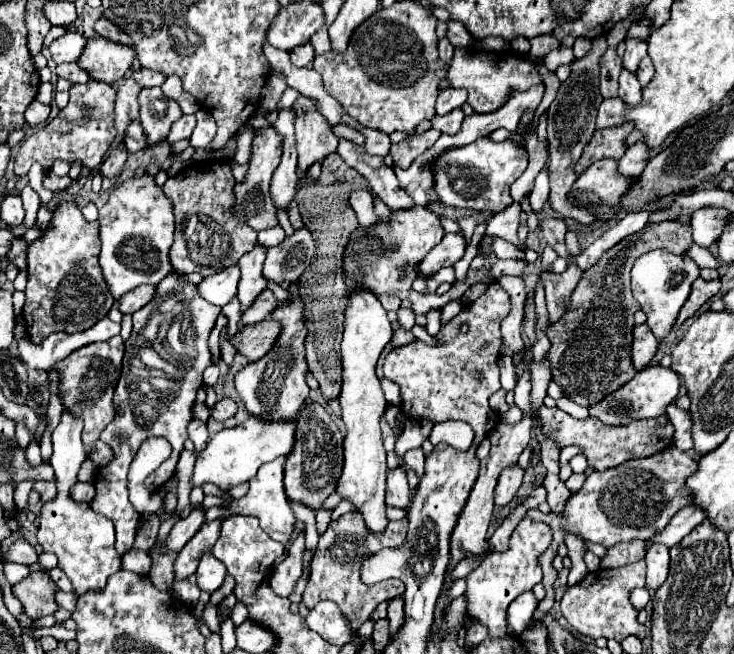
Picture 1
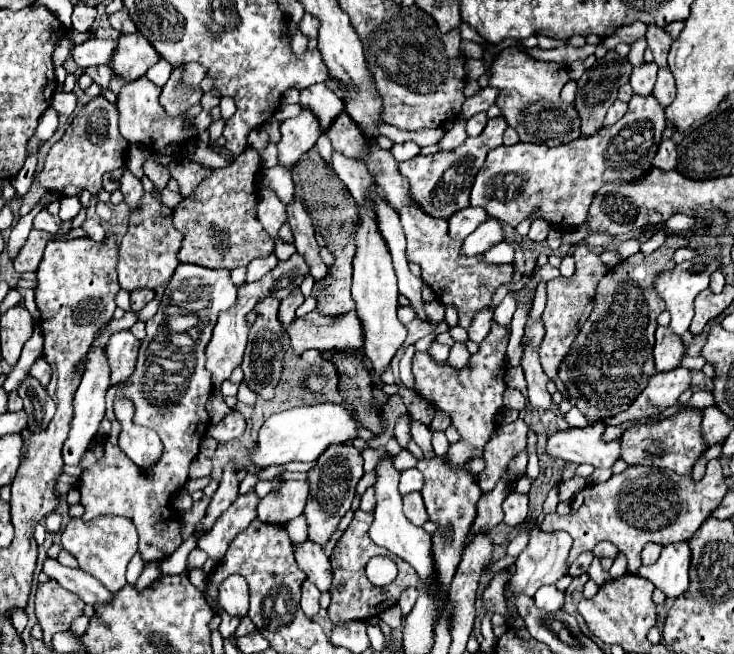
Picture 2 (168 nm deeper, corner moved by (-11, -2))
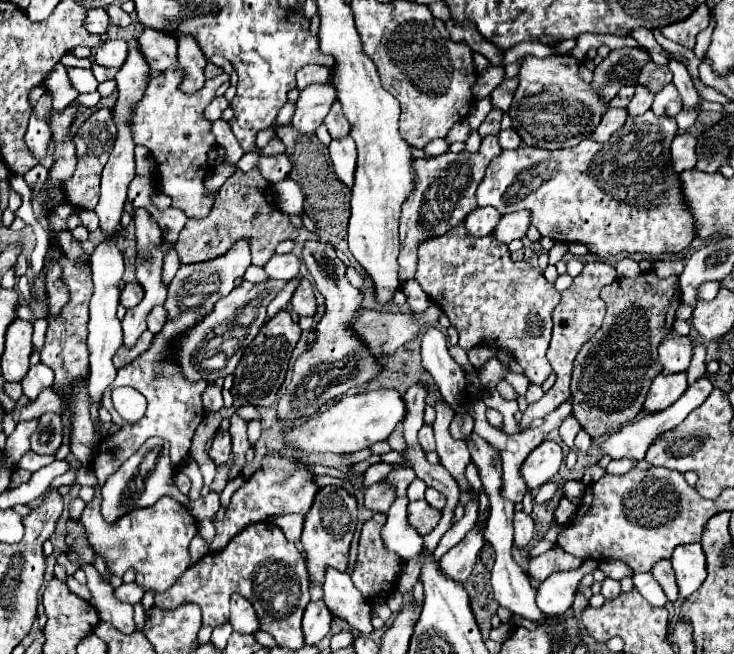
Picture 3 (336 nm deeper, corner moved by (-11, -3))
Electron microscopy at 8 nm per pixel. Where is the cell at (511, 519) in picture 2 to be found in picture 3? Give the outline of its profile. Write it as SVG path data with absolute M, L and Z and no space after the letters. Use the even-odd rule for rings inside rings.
M517 510L515 518L513 518L513 526L515 526L515 546L525 548L529 544L529 540L533 538L533 518L531 518L531 514Z

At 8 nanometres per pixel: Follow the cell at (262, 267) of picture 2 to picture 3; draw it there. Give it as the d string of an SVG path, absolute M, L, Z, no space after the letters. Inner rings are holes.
M273 254L271 260L265 264L265 272L269 278L291 280L299 272L299 258L295 254Z

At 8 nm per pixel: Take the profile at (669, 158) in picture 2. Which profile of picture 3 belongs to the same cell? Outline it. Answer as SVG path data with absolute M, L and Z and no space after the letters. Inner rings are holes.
M677 134L673 144L671 144L671 164L675 172L691 170L695 168L697 154L695 154L695 136L691 134Z

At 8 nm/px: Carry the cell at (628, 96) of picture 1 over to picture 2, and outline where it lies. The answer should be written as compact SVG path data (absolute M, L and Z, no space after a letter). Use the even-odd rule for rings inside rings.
M633 95L623 119L599 129L595 135L579 137L559 147L501 145L489 151L471 189L471 205L483 207L489 217L511 227L517 227L525 219L531 223L543 219L561 231L575 229L587 221L589 205L603 183L633 183L653 169L651 159L659 149L665 127L667 117L655 97Z

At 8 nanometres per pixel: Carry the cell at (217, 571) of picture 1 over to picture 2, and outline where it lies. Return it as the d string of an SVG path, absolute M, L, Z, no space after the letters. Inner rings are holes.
M229 575L219 585L219 605L231 617L243 619L249 607L249 587L241 575Z

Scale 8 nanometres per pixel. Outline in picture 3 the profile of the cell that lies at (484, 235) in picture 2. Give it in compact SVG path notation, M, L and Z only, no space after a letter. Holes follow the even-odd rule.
M511 212L511 214L505 214L501 216L501 220L497 222L495 230L493 230L493 238L501 244L509 244L511 240L517 240L517 238L523 238L527 228L529 228L529 212Z

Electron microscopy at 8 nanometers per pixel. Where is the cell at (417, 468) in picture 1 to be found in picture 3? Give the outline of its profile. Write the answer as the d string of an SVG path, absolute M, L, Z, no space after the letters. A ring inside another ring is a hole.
M423 426L419 430L419 444L425 452L433 452L435 450L435 438L433 438L433 428L431 426Z

